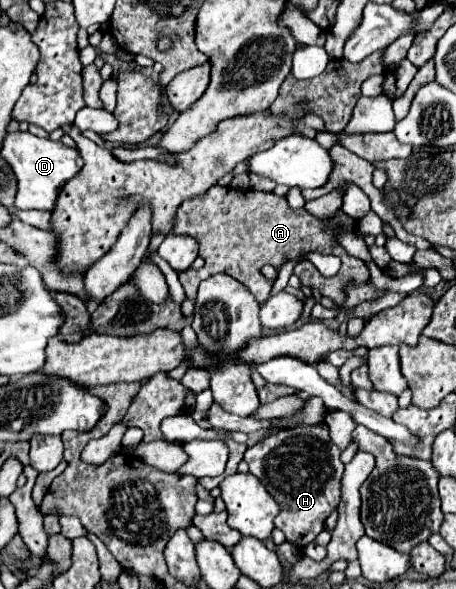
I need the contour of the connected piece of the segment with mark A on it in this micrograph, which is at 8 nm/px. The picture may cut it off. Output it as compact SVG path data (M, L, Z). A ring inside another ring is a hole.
M214 185L212 189L208 189L206 195L196 197L196 225L194 199L184 201L184 205L180 205L176 213L174 233L196 237L200 243L200 257L206 261L204 267L198 271L180 273L180 283L186 291L186 297L190 301L196 301L196 289L206 275L228 273L234 279L240 279L240 283L250 289L258 303L264 303L268 299L272 281L262 275L262 265L272 265L276 271L280 271L282 265L286 265L288 261L296 261L292 273L298 275L302 285L318 289L322 297L328 297L340 305L340 301L344 299L344 285L348 285L348 281L356 281L356 285L368 281L366 263L348 255L336 239L336 235L340 235L342 231L354 231L354 227L350 227L354 223L356 221L342 209L338 209L336 215L330 219L320 219L310 215L306 209L290 209L286 197L278 197L274 193L260 193L252 189L238 191L232 187ZM308 253L330 253L340 257L342 267L338 275L322 277L318 269L306 259Z

